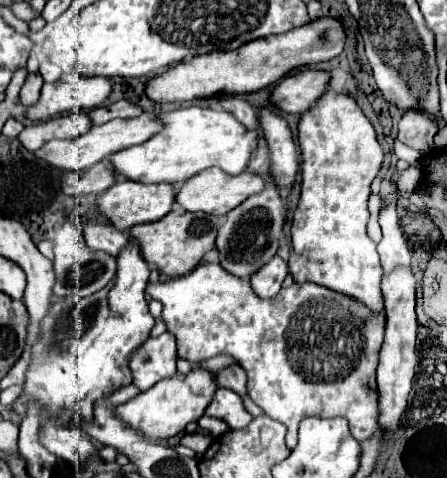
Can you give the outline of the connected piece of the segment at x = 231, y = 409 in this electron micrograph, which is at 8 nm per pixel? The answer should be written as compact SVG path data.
M218 388L218 398L214 398L212 404L206 408L206 416L226 420L232 430L246 428L246 424L250 424L252 420L252 414L244 408L242 398L226 388Z

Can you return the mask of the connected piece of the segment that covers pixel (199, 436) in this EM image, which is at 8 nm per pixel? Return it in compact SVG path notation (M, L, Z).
M194 432L194 434L182 436L180 444L192 448L196 454L204 454L206 448L212 444L212 436L210 434L204 434L204 432Z

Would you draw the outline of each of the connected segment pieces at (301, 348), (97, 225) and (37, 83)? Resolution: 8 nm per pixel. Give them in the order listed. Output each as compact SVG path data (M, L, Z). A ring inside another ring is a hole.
M198 264L192 272L184 274L184 276L178 276L174 280L168 280L168 282L158 282L158 284L148 284L146 288L146 294L150 294L154 300L162 302L164 310L160 314L162 322L166 324L166 330L176 338L178 342L178 356L180 358L186 358L190 360L192 364L198 364L198 362L204 362L212 356L218 356L218 354L228 354L232 358L238 360L238 364L246 370L248 374L248 394L250 398L264 410L266 416L270 416L272 420L278 420L282 422L286 428L288 428L288 434L286 434L286 446L292 450L294 444L298 444L298 424L302 422L302 418L306 416L318 416L318 418L334 418L334 416L344 416L348 422L350 422L350 432L352 436L362 442L362 440L368 440L370 436L374 436L374 432L378 430L378 392L376 392L376 366L378 366L378 350L382 346L382 340L384 340L384 310L382 312L370 312L370 308L366 308L364 304L358 304L358 300L350 300L350 296L342 296L340 292L334 292L334 290L328 290L328 288L322 288L320 284L298 284L294 282L292 286L288 288L282 288L274 298L270 300L260 300L252 288L250 288L250 282L246 282L246 278L240 278L240 276L230 276L230 272L226 272L220 264Z
M86 222L84 236L90 248L108 252L112 256L116 256L126 246L128 240L128 236L122 230L112 228L110 222Z
M28 74L26 76L26 82L20 90L20 96L18 96L18 104L22 108L28 108L28 106L34 106L38 96L40 96L40 88L42 88L42 78L40 74Z

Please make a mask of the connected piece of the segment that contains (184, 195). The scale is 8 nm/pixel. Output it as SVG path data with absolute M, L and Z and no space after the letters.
M206 168L182 184L182 188L176 194L176 204L186 208L188 212L208 212L224 216L226 212L230 212L230 208L242 204L242 200L262 192L264 186L264 178L256 172L242 172L238 176L230 176L228 172L220 172L220 168Z

